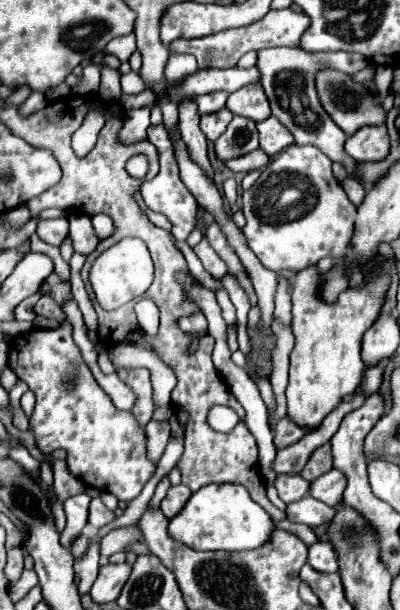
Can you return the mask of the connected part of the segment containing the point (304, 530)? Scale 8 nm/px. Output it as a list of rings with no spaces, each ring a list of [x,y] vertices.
[[[281,520],[281,522],[275,522],[275,524],[277,524],[279,528],[291,532],[291,534],[295,534],[297,538],[301,538],[307,546],[311,546],[313,542],[317,542],[317,536],[315,536],[313,530],[311,530],[309,526],[305,526],[305,524],[293,524],[293,522],[289,522],[289,520]]]

